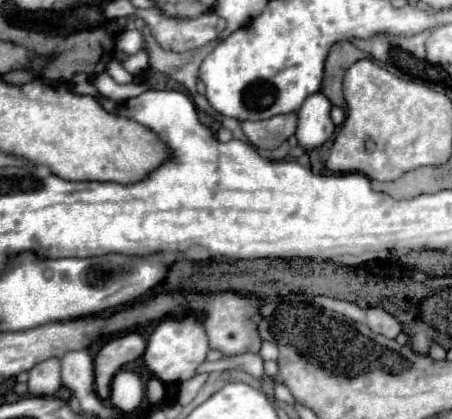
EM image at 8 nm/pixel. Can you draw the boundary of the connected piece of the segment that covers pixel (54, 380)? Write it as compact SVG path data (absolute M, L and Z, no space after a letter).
M51 357L29 371L29 393L31 395L55 395L61 387L61 365L57 357Z

